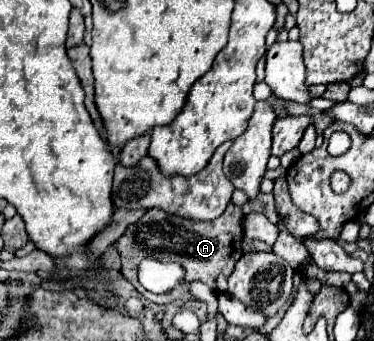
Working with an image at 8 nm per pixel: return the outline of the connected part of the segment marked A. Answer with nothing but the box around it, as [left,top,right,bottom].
[115,204,243,306]

